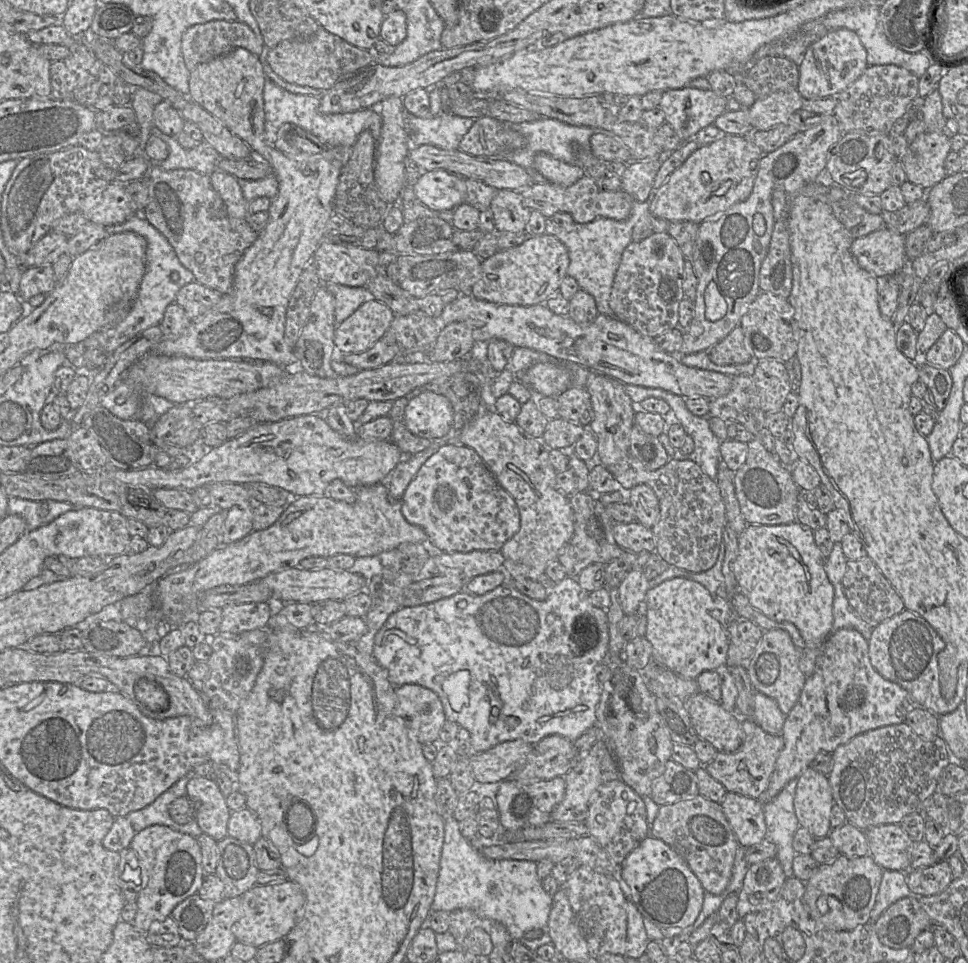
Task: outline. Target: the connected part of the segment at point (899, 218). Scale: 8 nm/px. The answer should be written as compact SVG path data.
M924 199L906 204L901 209L886 215L885 225L895 233L907 235L916 228L927 223L930 207Z

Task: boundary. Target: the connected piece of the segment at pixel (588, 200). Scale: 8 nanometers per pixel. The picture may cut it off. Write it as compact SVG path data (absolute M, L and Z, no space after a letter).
M586 174L568 187L553 183L531 183L518 191L531 210L538 210L546 218L552 218L558 212L567 212L573 217L575 223L579 224L589 223L598 218L625 220L629 217L634 202L632 197L623 190L604 191L600 189L595 181Z

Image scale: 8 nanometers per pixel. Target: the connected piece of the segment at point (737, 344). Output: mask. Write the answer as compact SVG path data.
M736 326L723 340L708 350L711 361L717 365L745 364L752 358L746 349L741 327Z

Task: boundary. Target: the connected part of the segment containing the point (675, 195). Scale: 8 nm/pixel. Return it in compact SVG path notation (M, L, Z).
M726 134L719 140L700 146L657 190L650 203L651 214L669 222L689 221L700 224L709 216L726 211L750 196L763 155L765 154L751 141L749 136Z

